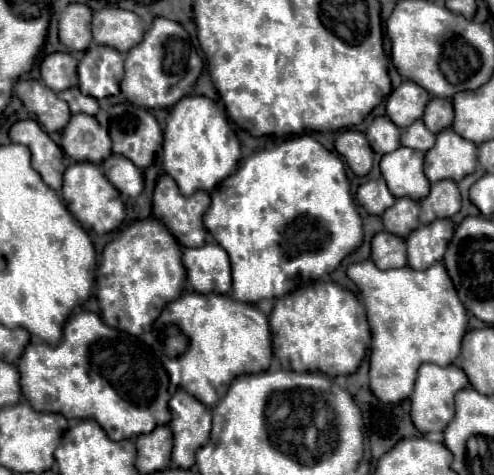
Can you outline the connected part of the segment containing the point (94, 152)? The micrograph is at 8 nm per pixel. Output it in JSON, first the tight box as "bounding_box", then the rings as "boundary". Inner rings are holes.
{"bounding_box":[63,114,111,164],"boundary":[[[73,114],[67,128],[63,130],[63,150],[77,162],[91,160],[93,164],[101,164],[111,154],[111,138],[109,132],[89,114]]]}

